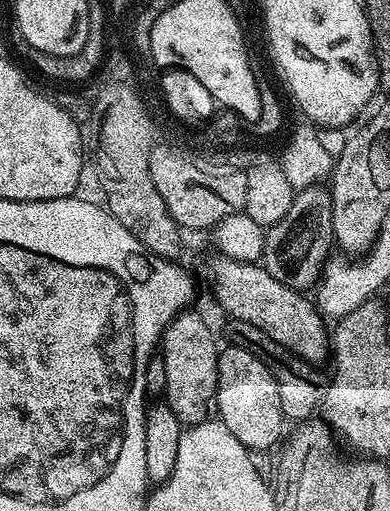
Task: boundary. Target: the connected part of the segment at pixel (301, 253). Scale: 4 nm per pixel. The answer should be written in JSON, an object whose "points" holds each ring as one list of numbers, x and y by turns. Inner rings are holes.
{"points":[[321,185,303,187,294,194,291,207,287,213,284,213,282,219,266,230,261,259,264,267,267,269,267,273,271,273,271,277,275,277,275,281,283,281,283,285,305,293,310,289,316,288,317,282,321,280,321,272,324,271,326,263,331,258,329,246,332,248,334,243,333,202,328,190]]}

